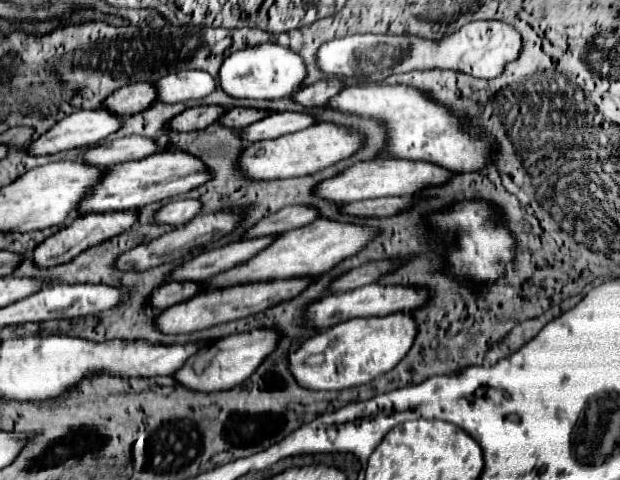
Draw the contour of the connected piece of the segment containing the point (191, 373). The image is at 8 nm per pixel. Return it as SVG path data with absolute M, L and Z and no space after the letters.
M256 330L250 334L226 336L222 340L206 344L194 356L190 356L186 364L174 372L174 380L180 386L190 388L194 392L230 390L254 374L254 370L264 360L264 356L268 356L274 350L276 342L278 342L278 334L274 330Z

